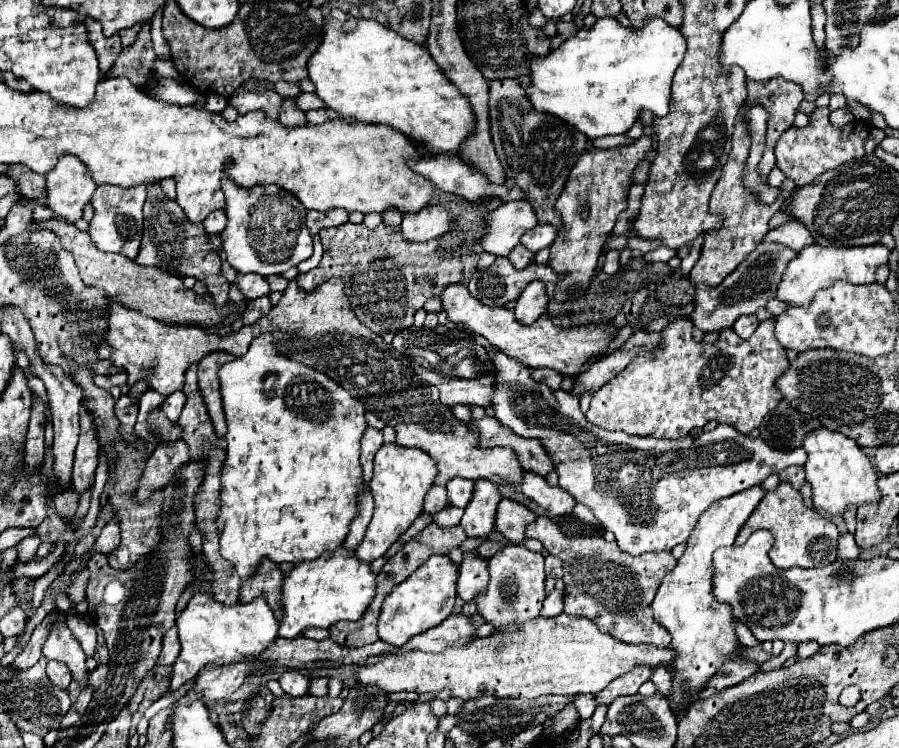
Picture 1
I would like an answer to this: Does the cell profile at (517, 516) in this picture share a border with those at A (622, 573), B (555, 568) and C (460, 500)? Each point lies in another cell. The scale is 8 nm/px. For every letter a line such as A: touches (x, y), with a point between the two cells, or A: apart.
A: touches (527, 525)
B: apart
C: apart

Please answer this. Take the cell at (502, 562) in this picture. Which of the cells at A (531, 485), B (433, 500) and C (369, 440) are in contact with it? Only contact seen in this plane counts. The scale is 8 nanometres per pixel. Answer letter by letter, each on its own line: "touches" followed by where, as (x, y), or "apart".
A: apart
B: apart
C: apart

